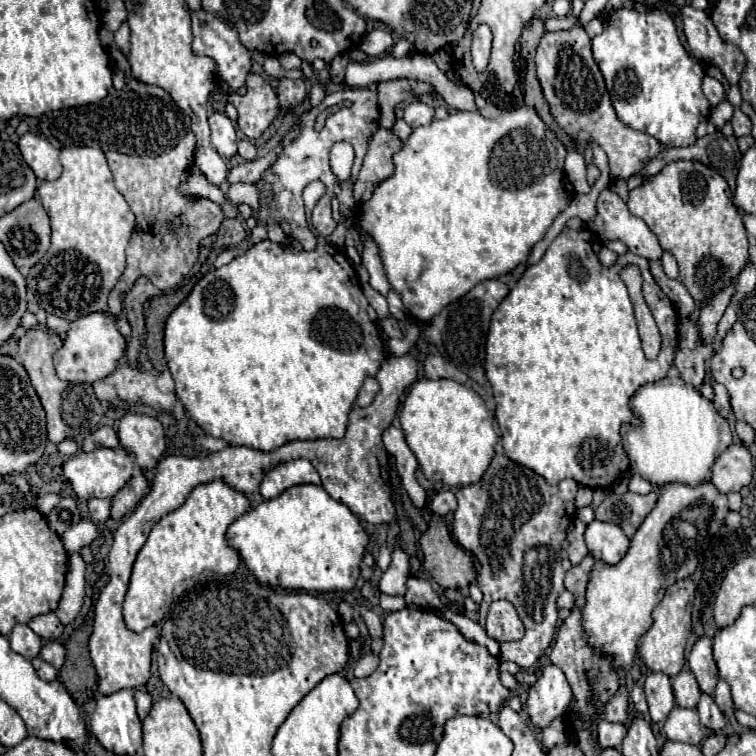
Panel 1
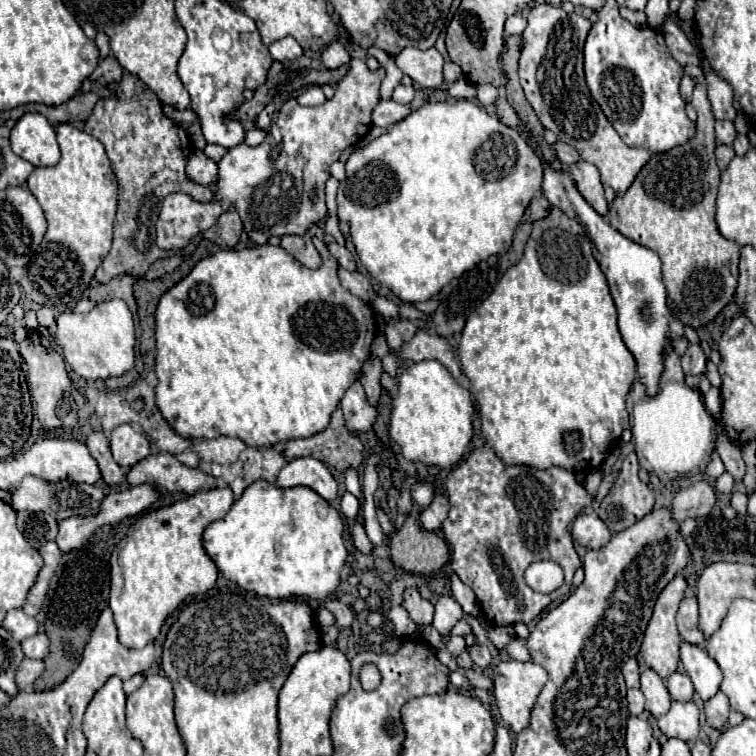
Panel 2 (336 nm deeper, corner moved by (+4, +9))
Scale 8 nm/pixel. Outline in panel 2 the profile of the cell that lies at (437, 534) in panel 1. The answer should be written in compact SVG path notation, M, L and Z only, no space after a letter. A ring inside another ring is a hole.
M414 506L402 528L390 540L390 556L402 570L430 576L450 560L450 548L436 532L422 528L420 506Z

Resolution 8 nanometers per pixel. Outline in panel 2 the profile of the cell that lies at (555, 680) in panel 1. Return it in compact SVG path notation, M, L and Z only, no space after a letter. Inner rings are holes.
M506 660L496 666L496 676L494 676L494 696L496 696L496 706L502 716L502 720L518 734L524 730L530 722L536 698L540 690L544 688L548 680L548 672L536 664L536 662L518 662L518 660Z

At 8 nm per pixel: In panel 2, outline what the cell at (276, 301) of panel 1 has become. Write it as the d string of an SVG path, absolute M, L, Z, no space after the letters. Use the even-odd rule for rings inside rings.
M312 238L316 250L322 256L322 266L318 270L310 270L294 260L282 246L254 246L246 250L220 250L208 258L202 258L194 270L182 278L174 288L170 288L156 308L156 406L168 424L184 438L218 438L232 436L240 438L246 446L252 448L270 448L278 442L288 442L292 438L310 438L328 428L330 416L336 410L340 398L348 390L352 382L360 376L360 368L364 360L370 356L370 344L376 336L376 320L374 310L362 298L350 294L338 280L338 262L328 252L326 244L320 238Z

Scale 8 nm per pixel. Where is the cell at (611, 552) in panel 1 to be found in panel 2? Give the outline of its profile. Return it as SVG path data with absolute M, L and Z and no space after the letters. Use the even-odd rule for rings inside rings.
M580 514L572 524L572 538L588 550L598 550L610 542L612 534L598 514Z

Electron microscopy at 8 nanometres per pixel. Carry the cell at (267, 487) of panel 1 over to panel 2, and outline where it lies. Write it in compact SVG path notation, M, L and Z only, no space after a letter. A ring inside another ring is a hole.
M292 458L276 478L276 486L292 488L292 486L308 486L318 492L324 500L332 502L336 498L338 486L332 478L330 470L316 458Z

